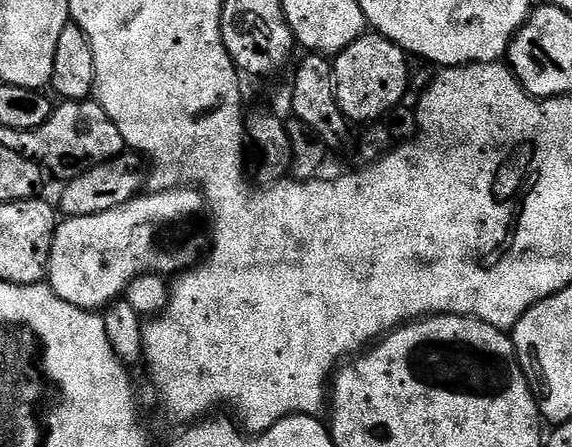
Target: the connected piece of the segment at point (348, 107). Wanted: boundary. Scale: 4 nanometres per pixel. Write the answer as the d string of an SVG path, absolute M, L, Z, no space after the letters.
M365 33L363 38L354 40L341 54L335 55L334 69L336 71L336 103L348 119L356 124L367 124L383 119L392 110L405 101L404 93L409 93L408 84L409 55L401 46L396 46L378 33Z

